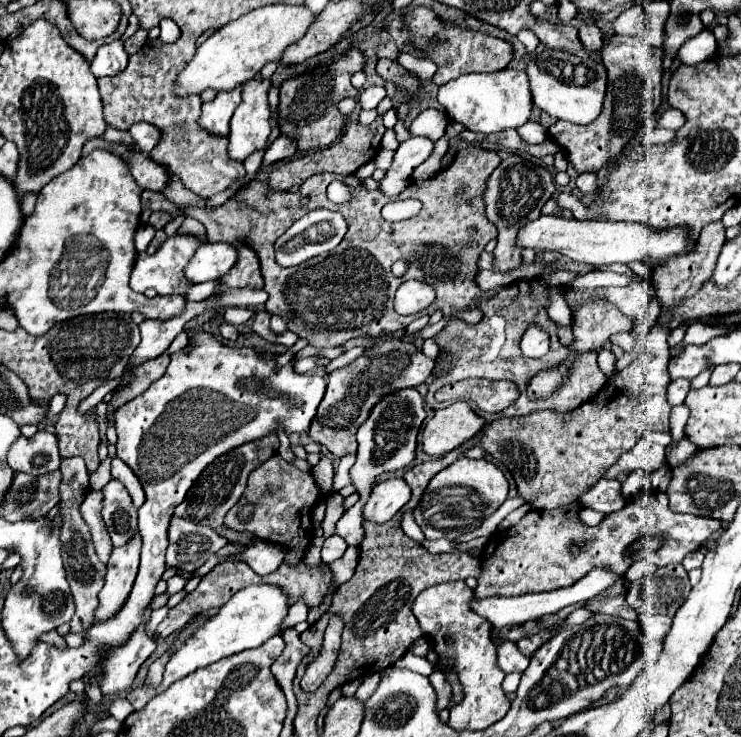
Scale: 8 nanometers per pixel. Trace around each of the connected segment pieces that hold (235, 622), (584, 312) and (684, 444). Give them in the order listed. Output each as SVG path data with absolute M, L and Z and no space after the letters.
M250 585L250 587L236 591L222 609L218 609L202 627L198 627L180 647L172 649L170 659L164 667L164 679L158 687L150 687L144 683L144 685L128 691L126 699L132 703L132 707L136 711L142 709L152 697L164 693L174 681L194 673L196 669L208 667L234 653L260 647L272 635L282 633L280 623L286 615L288 615L288 595L276 585Z
M588 299L584 305L572 309L572 331L576 341L570 345L576 353L600 351L612 333L632 331L634 319L626 319L612 303L604 299Z
M680 439L678 443L666 447L666 461L668 461L670 467L678 467L688 457L692 457L696 451L698 451L698 447L692 445L692 443L688 443L688 439Z

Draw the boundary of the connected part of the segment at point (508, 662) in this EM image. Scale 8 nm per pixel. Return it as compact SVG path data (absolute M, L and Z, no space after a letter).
M504 641L498 647L498 667L504 673L514 673L514 671L524 673L524 669L528 667L528 663L530 663L530 657L522 655L512 641Z

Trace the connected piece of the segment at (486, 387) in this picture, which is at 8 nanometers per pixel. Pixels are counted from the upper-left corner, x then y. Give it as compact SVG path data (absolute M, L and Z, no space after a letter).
M462 379L454 385L444 385L436 391L438 401L472 399L482 411L498 413L518 399L518 387L512 381L490 379Z

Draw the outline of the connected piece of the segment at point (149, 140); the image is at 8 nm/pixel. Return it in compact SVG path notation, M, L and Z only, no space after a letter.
M136 123L128 129L128 133L140 145L140 151L144 155L150 155L150 151L160 143L160 137L162 137L158 133L158 127L154 127L152 123Z

